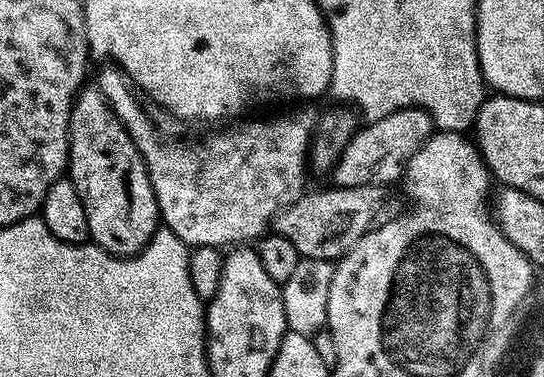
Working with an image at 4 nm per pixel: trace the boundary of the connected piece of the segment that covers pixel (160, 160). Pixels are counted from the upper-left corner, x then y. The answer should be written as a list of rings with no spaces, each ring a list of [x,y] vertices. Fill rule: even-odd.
[[[114,64],[104,67],[99,74],[97,87],[116,114],[117,120],[126,128],[137,152],[143,157],[148,178],[156,194],[162,225],[172,230],[187,247],[231,248],[236,244],[250,243],[247,242],[250,238],[258,239],[272,225],[275,215],[288,202],[297,201],[299,195],[304,193],[303,177],[309,174],[311,135],[317,121],[314,113],[311,115],[307,110],[299,110],[296,114],[271,118],[268,122],[240,121],[236,130],[219,130],[200,142],[174,142],[171,138],[163,138],[162,132],[151,123],[151,118],[147,115],[148,107],[141,101],[130,78]]]

